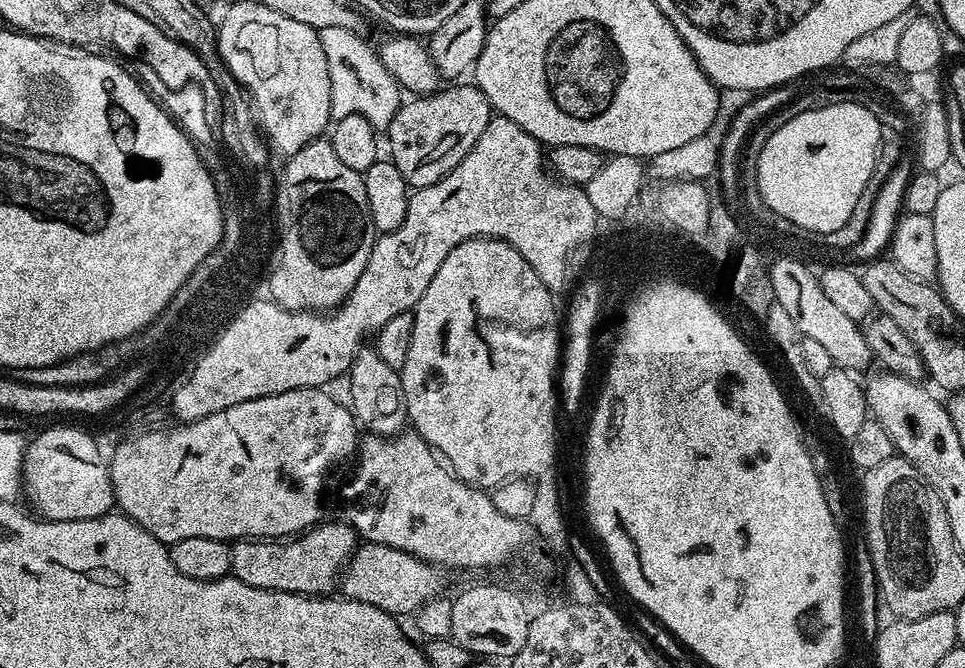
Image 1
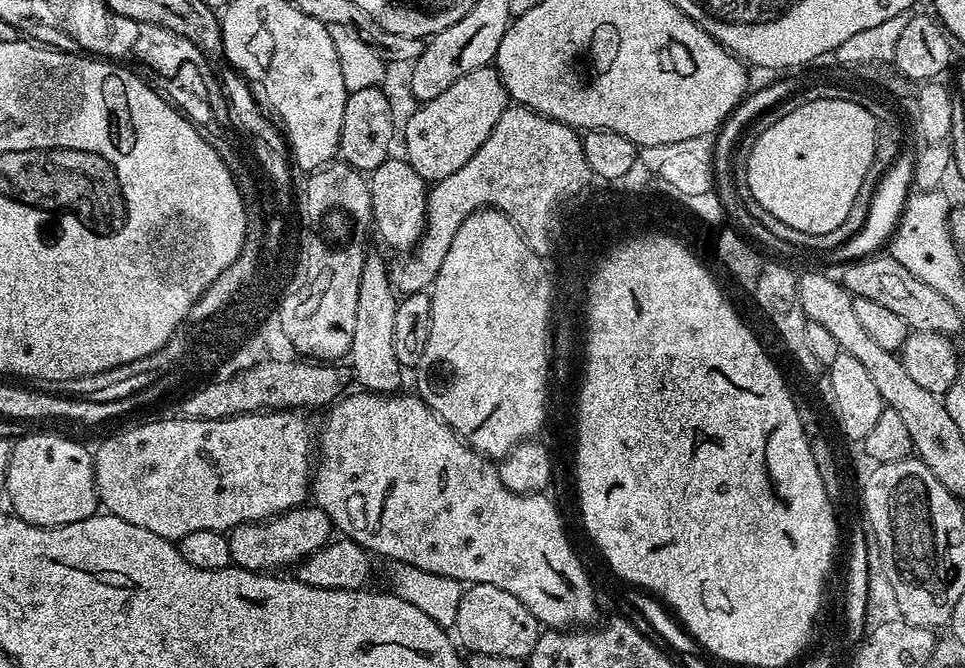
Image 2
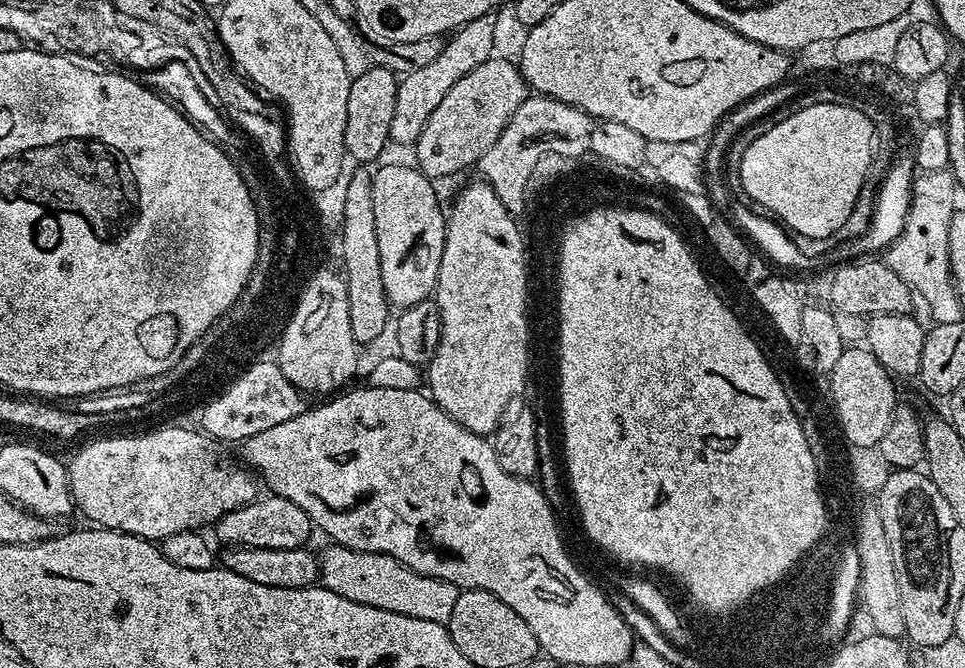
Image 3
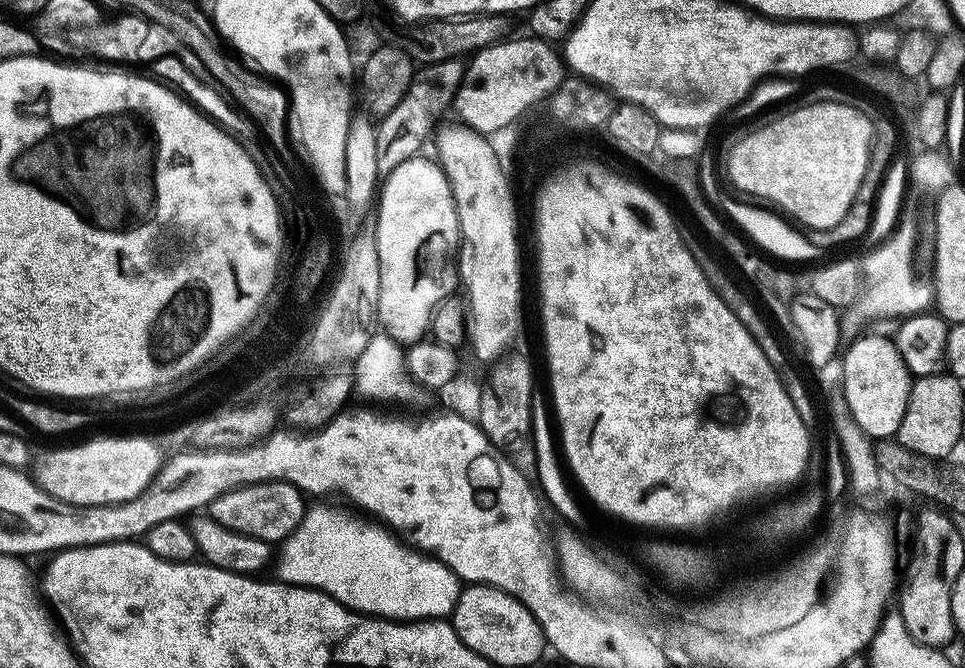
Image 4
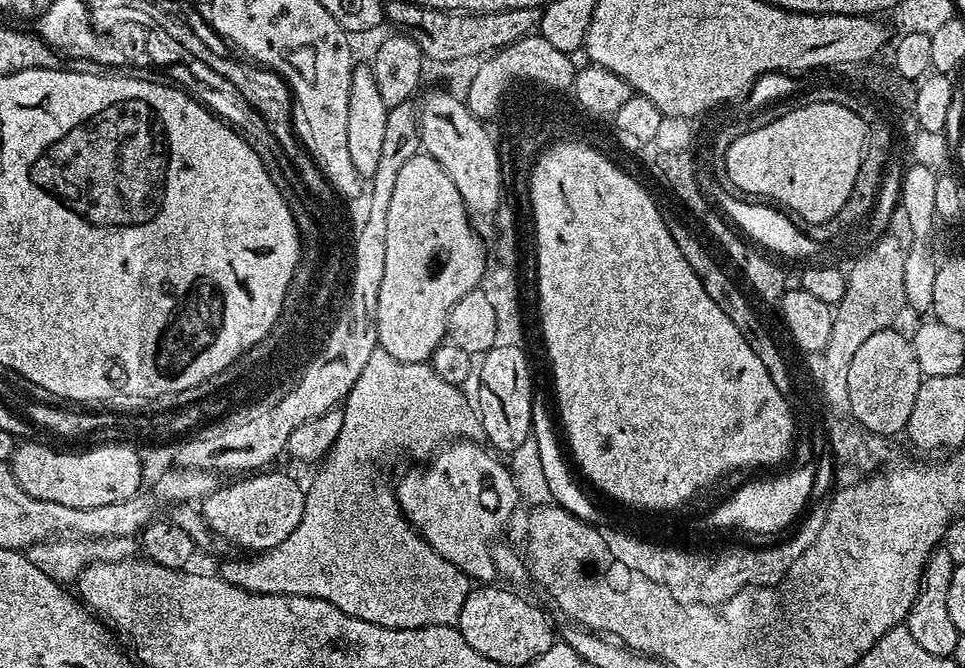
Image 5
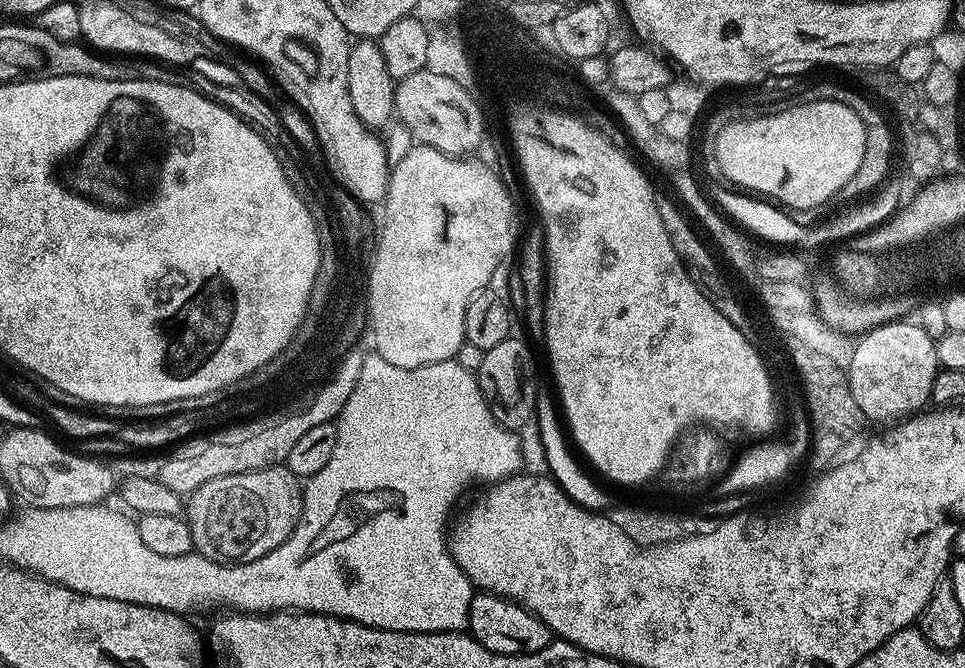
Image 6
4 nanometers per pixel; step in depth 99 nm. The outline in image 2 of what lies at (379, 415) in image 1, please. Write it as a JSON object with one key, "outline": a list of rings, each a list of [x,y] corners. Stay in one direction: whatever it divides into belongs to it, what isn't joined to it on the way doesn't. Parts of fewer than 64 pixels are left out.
{"outline":[[[365,255],[358,282],[358,314],[354,314],[354,338],[346,357],[355,383],[363,391],[377,394],[396,394],[401,391],[402,369],[394,354],[394,314],[398,294],[388,278],[388,269],[382,257]]]}

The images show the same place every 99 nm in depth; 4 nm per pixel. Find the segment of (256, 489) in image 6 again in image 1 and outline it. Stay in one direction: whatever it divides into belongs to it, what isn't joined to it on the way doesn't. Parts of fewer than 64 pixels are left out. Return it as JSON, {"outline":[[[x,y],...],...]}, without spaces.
{"outline":[[[325,519],[314,525],[299,536],[291,538],[253,538],[250,540],[237,540],[231,545],[232,571],[246,586],[258,586],[262,590],[278,590],[279,592],[293,592],[303,596],[327,596],[337,587],[338,581],[349,560],[358,547],[358,537],[347,519]]]}

